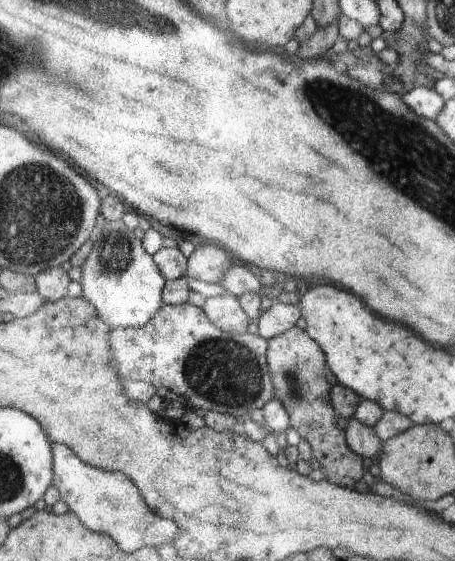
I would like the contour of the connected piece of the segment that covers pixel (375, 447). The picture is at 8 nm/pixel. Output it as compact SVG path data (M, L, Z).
M355 417L348 420L344 433L347 433L348 445L360 456L366 457L366 460L371 461L382 453L382 441L375 429L360 423Z

